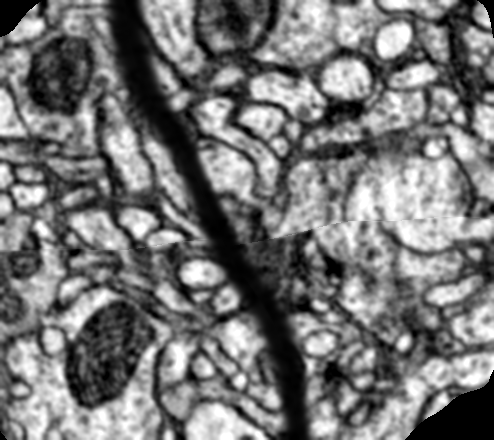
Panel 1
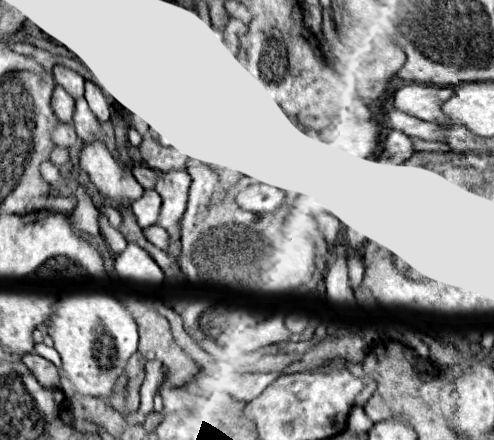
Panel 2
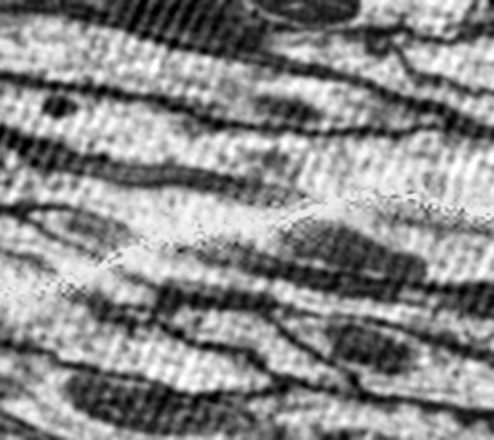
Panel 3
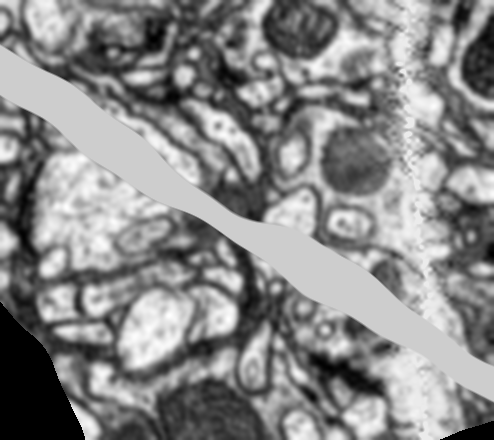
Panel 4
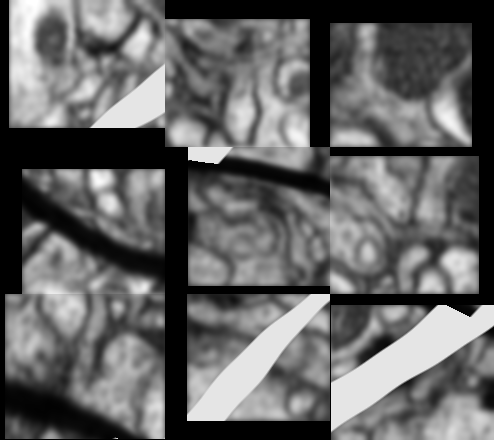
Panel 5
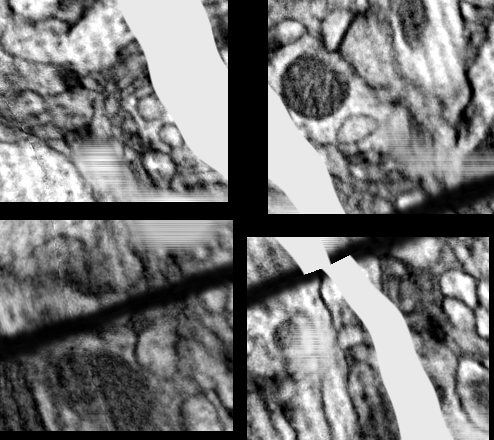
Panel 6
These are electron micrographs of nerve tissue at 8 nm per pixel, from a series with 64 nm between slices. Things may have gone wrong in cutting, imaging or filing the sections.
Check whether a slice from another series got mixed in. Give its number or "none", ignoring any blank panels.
3

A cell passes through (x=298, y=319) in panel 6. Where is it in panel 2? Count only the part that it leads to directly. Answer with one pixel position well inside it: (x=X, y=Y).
(x=285, y=64)

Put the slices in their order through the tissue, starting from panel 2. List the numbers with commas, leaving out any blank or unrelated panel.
2, 4, 6, 5, 1

